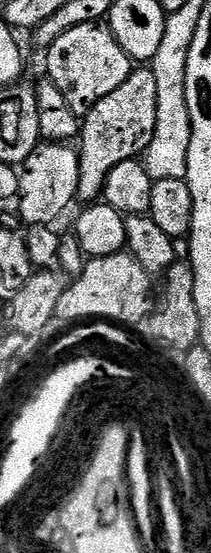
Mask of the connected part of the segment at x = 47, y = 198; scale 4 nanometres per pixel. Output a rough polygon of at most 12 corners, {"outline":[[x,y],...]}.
{"outline":[[45,143],[26,157],[16,207],[29,228],[77,202],[79,150]]}

